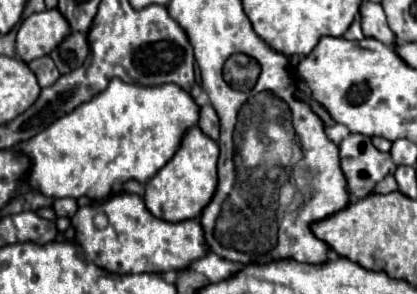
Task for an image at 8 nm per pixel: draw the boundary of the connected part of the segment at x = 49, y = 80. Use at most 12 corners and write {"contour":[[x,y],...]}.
{"contour":[[50,56],[28,62],[42,88],[54,84],[60,72]]}

